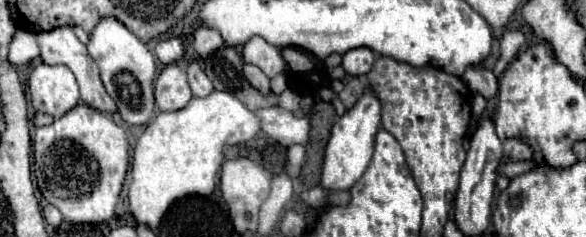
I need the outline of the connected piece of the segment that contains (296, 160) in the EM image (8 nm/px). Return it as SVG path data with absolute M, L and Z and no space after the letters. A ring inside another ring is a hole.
M293 145L287 149L287 175L295 179L301 171L301 165L305 163L305 147L303 145Z

